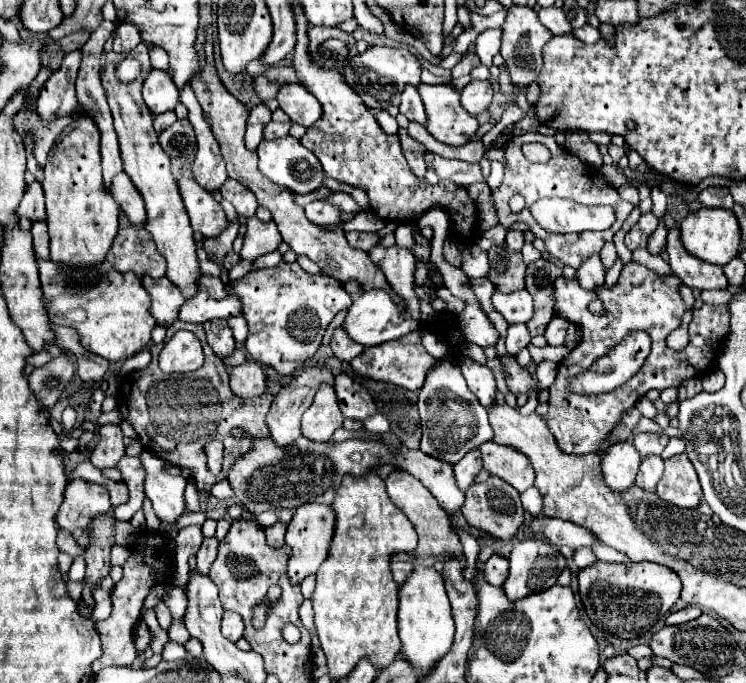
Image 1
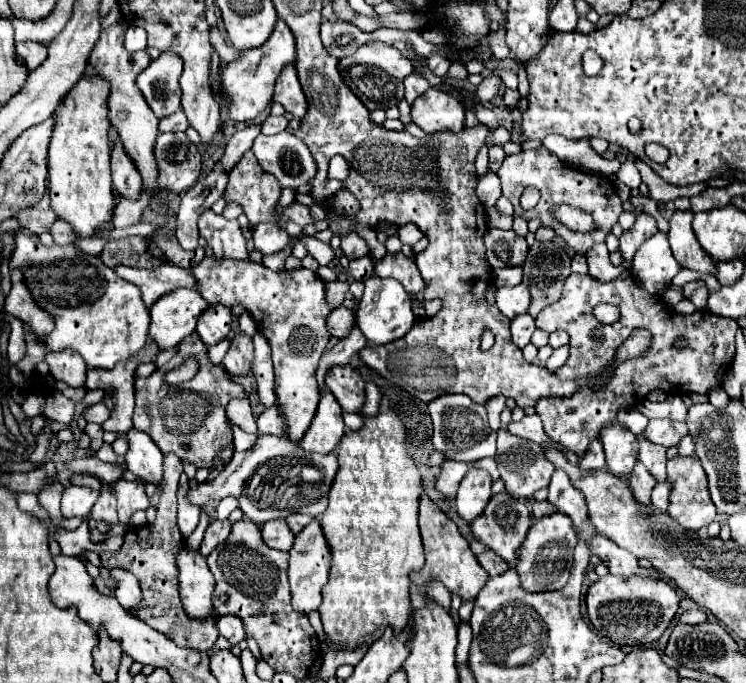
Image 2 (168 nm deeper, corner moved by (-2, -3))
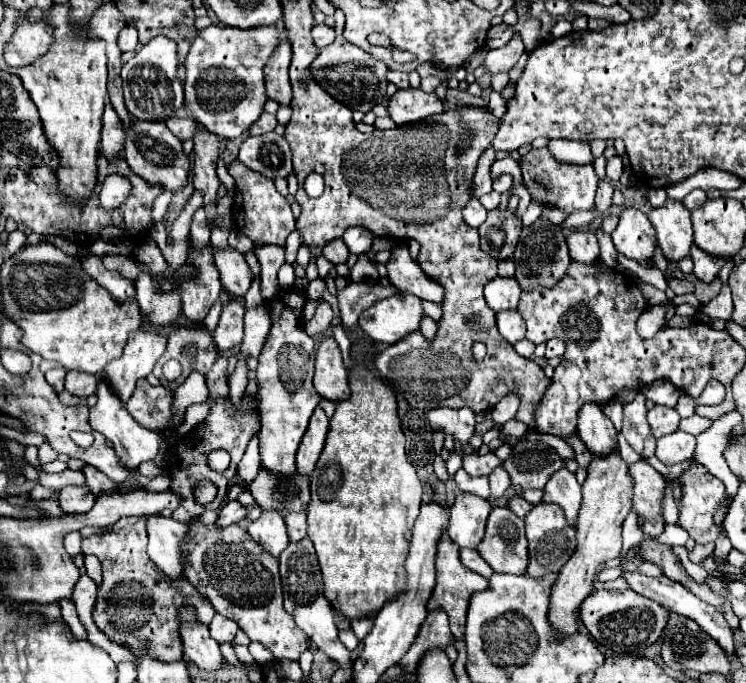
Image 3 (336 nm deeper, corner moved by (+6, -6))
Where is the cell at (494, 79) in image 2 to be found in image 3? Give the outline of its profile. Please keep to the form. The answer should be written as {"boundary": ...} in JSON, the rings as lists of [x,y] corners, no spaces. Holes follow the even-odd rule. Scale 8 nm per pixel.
{"boundary":[[[518,34],[504,48],[490,50],[488,56],[486,56],[486,60],[484,60],[488,76],[494,76],[498,72],[510,72],[510,68],[518,62],[518,58],[522,56],[522,52],[524,52],[524,44],[522,44],[522,40],[520,40]]]}

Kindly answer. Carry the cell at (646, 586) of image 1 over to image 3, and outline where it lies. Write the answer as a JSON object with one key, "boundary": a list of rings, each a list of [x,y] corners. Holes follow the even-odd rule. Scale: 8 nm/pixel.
{"boundary":[[[594,590],[582,602],[580,618],[592,638],[604,648],[622,654],[640,654],[660,638],[668,622],[668,610],[634,590]]]}

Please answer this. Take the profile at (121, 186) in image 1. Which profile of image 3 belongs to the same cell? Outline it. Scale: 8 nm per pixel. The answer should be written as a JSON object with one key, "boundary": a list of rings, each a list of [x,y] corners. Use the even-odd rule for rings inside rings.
{"boundary":[[[106,104],[104,116],[102,116],[102,154],[106,158],[118,158],[122,156],[122,142],[124,142],[124,130],[122,122],[114,114],[112,106]]]}

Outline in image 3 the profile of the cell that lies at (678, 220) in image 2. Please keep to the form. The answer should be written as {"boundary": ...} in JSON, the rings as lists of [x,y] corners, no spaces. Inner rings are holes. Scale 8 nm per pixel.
{"boundary":[[[666,200],[662,208],[654,208],[648,214],[658,244],[670,262],[678,262],[686,256],[690,256],[690,248],[694,244],[692,238],[692,224],[690,224],[690,212],[682,206],[682,202]]]}

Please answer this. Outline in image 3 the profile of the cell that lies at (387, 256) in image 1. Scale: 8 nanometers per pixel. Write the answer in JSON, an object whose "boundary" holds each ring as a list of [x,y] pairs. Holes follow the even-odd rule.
{"boundary":[[[400,246],[392,250],[390,260],[386,262],[388,268],[388,280],[402,292],[414,294],[422,300],[430,300],[440,304],[444,298],[444,290],[438,282],[430,280],[426,274],[422,274],[420,266],[410,258],[408,246]]]}

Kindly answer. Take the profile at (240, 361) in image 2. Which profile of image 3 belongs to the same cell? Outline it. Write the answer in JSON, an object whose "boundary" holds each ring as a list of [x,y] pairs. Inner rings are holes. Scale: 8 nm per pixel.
{"boundary":[[[228,302],[222,308],[220,322],[214,330],[214,342],[220,352],[232,350],[234,346],[238,346],[242,342],[242,338],[244,338],[242,316],[244,316],[244,306],[238,302]]]}

